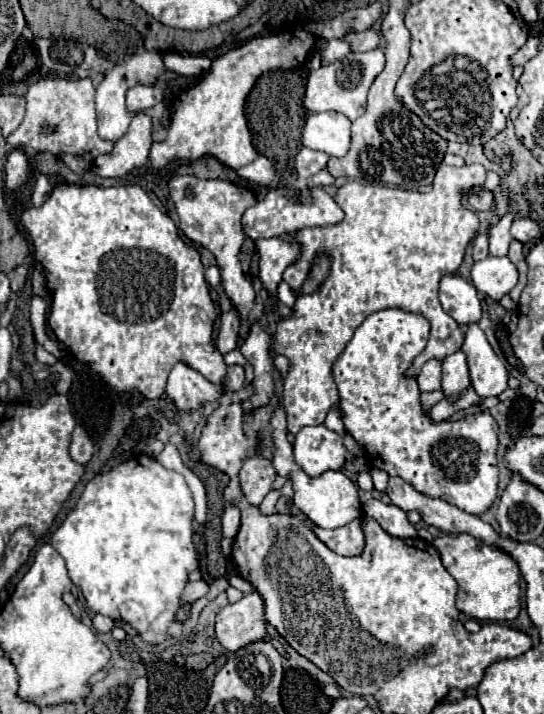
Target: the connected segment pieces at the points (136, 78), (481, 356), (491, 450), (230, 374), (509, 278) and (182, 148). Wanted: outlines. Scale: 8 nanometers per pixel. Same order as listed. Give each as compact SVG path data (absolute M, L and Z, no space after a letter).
M155 50L139 51L119 64L115 64L113 68L107 70L105 78L101 80L101 84L97 86L95 92L95 104L97 104L97 126L99 126L99 136L103 136L105 140L119 140L129 122L131 122L131 112L127 110L125 104L125 94L129 88L143 84L143 86L153 86L161 76L165 74L165 66L163 66L163 54L155 52Z
M471 324L465 332L465 342L461 350L467 354L469 372L471 372L471 386L481 398L499 396L505 392L509 374L505 364L497 358L491 344L487 342L479 324Z
M399 308L379 310L365 318L365 322L357 328L353 340L333 364L333 378L339 388L345 430L363 448L367 446L367 461L371 469L381 469L389 476L399 476L419 492L441 498L449 504L453 502L459 510L479 516L487 512L497 498L499 426L489 412L475 412L461 420L441 422L441 426L431 420L429 410L425 410L419 400L417 376L409 374L411 363L425 348L429 333L427 318Z
M239 364L229 366L227 368L227 388L231 392L237 392L243 388L243 382L245 382L245 368Z
M487 256L485 260L475 262L471 282L479 292L491 296L493 300L501 300L517 284L517 268L507 256Z
M299 22L273 36L256 36L249 39L243 46L215 58L209 72L175 99L167 138L151 146L151 168L165 170L171 166L171 162L193 162L207 154L215 156L219 162L233 170L239 170L253 162L259 154L251 144L251 134L243 112L249 90L263 72L291 70L307 64L309 56L315 52L315 42L315 34Z

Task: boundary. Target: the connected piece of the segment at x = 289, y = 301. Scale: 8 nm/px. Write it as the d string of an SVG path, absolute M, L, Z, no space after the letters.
M285 282L279 284L279 300L281 300L281 304L285 304L287 308L293 308L293 306L295 306L295 296L293 296L291 288L289 288Z

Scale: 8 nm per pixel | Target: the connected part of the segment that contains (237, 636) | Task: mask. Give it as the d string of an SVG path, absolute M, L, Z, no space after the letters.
M253 592L245 594L239 602L221 608L215 620L215 634L219 644L229 652L237 652L243 644L263 640L263 598Z

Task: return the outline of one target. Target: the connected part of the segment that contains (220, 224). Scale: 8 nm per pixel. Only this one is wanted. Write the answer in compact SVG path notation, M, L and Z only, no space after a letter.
M187 174L187 176L173 176L169 180L169 196L177 208L181 232L197 246L203 246L209 252L213 252L217 260L217 268L221 272L221 286L225 294L233 300L233 306L237 308L237 312L241 314L239 336L243 338L247 334L245 318L247 318L247 312L255 304L255 292L253 292L251 282L245 278L241 270L241 262L239 262L239 250L245 240L241 216L249 206L257 202L253 192L227 180L201 180L197 176Z

